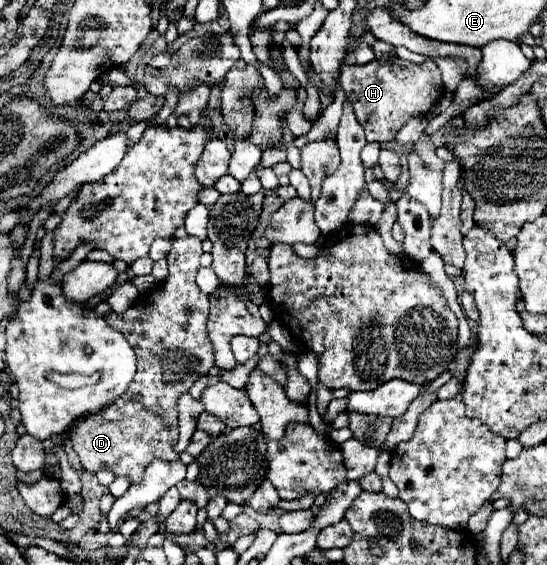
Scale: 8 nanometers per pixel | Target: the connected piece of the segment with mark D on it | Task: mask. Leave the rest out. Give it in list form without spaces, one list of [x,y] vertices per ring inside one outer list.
[[[175,238],[167,256],[169,276],[157,286],[159,290],[147,292],[123,314],[107,314],[107,324],[123,332],[131,344],[137,356],[137,372],[129,390],[113,406],[107,406],[101,414],[79,418],[69,430],[69,440],[89,472],[97,472],[107,464],[115,476],[127,476],[137,482],[153,458],[179,458],[173,452],[179,436],[177,400],[213,366],[213,346],[205,330],[209,298],[195,284],[201,254],[199,238]]]

